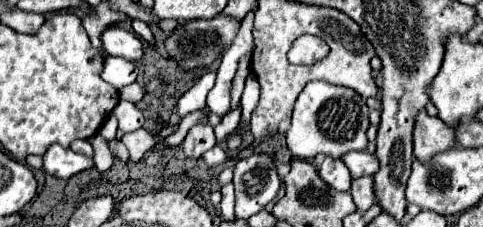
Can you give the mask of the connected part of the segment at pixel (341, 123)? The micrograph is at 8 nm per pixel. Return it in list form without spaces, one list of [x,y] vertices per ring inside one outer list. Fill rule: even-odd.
[[[310,82],[296,98],[290,128],[286,132],[286,146],[302,160],[316,154],[342,158],[350,150],[366,150],[368,138],[368,106],[366,100],[352,88],[328,82]]]

